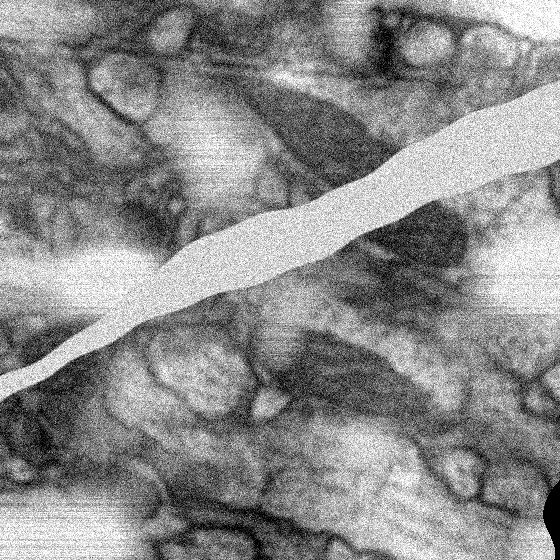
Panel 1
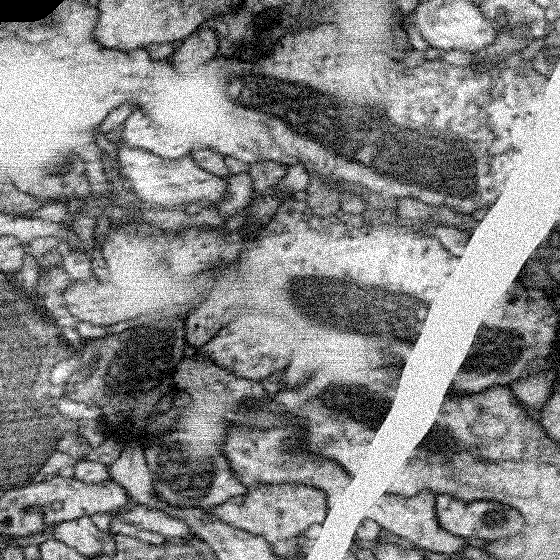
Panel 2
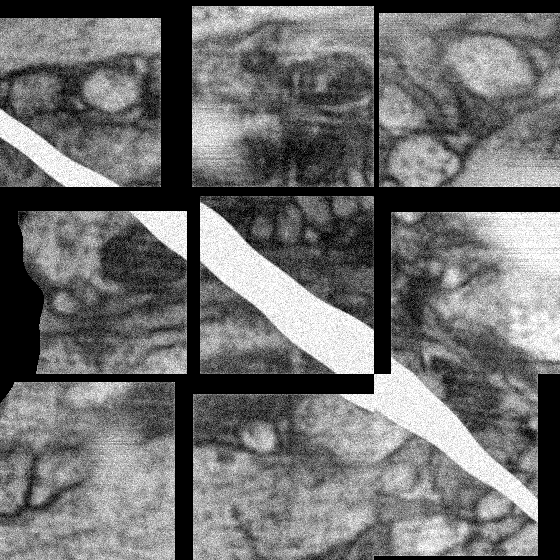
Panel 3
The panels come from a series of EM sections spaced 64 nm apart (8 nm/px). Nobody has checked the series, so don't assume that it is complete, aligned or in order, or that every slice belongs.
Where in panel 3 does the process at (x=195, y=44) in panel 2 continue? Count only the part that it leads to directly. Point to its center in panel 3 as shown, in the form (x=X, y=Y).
(x=396, y=113)

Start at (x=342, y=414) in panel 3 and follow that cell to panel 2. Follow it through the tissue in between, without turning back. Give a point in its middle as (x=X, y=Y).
(x=255, y=344)

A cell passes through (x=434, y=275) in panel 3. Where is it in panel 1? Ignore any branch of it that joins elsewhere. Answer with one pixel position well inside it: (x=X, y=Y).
(x=133, y=190)

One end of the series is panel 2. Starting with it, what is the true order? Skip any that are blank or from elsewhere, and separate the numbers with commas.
2, 1, 3

